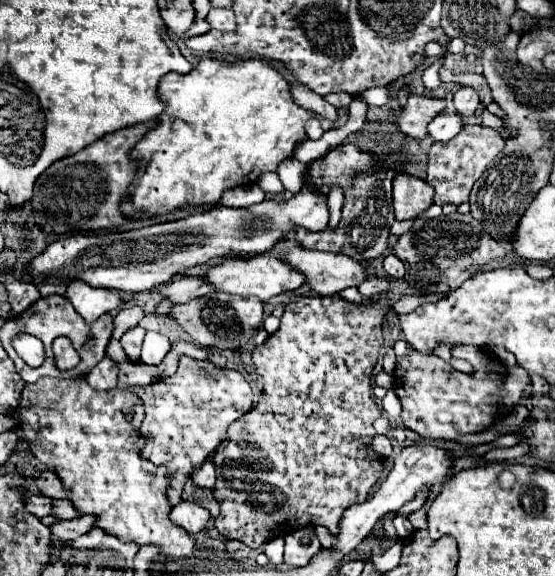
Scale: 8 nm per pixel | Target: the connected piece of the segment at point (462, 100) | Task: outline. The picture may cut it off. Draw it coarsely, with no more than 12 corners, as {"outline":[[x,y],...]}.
{"outline":[[473,87],[453,95],[457,113],[475,115],[481,105]]}

